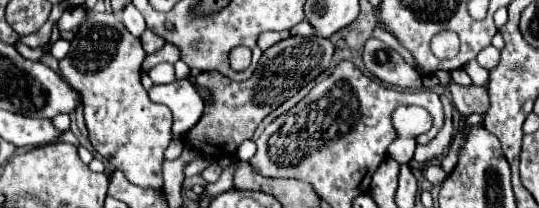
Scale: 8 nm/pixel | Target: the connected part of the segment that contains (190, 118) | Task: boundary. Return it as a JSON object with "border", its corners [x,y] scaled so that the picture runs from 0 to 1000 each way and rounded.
{"border":[[[319,389],[312,409],[282,409],[275,428],[275,457],[286,495],[308,505],[323,553],[319,639],[323,668],[338,668],[338,639],[345,639],[353,611],[360,611],[375,553],[378,486],[367,457],[356,389]]]}

